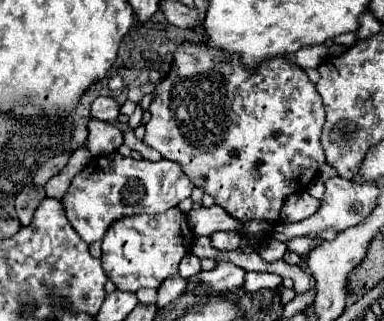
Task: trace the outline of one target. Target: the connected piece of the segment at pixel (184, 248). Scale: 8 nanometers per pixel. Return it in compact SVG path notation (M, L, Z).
M171 208L165 214L149 216L125 216L113 222L103 238L103 268L119 290L137 292L139 288L159 288L167 276L177 274L177 266L193 244L193 232L189 230L187 216L179 208Z

